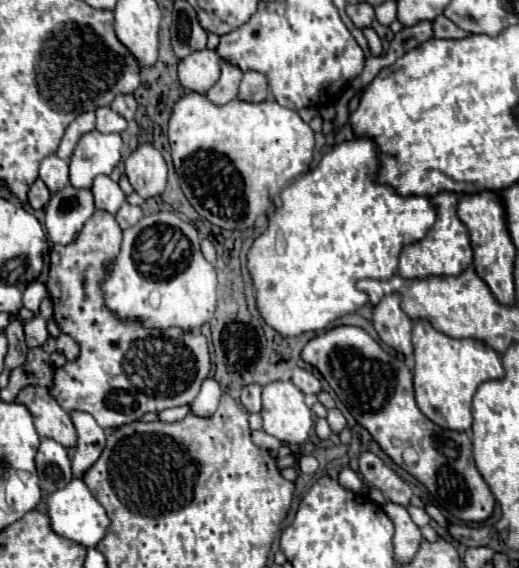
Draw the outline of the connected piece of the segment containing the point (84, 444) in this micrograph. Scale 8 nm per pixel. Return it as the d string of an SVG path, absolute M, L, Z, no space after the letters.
M72 411L70 417L78 431L78 443L76 443L76 453L72 459L72 471L76 477L82 477L82 473L88 467L92 467L96 463L96 459L100 457L100 453L106 445L106 435L90 413Z

